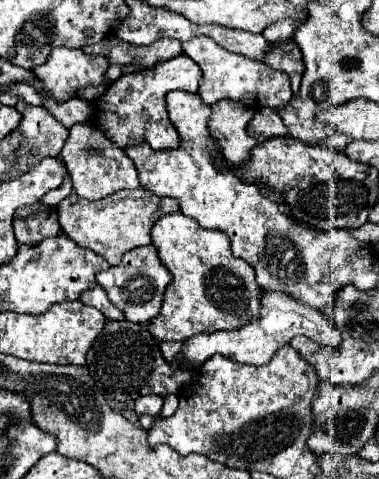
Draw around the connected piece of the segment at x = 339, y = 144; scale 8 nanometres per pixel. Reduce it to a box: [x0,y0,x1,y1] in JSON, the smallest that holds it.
[322,132,350,150]

